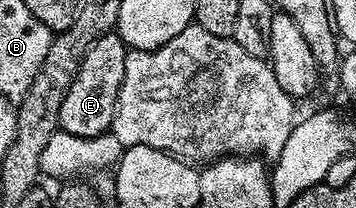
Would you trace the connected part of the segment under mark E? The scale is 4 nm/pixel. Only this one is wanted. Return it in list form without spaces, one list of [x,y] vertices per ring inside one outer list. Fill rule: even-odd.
[[[118,33],[101,36],[87,50],[87,55],[81,61],[65,93],[65,99],[61,101],[59,125],[62,130],[83,138],[97,137],[110,132],[117,105],[117,93],[121,93],[121,81],[125,81],[125,57],[128,50],[127,44]]]

